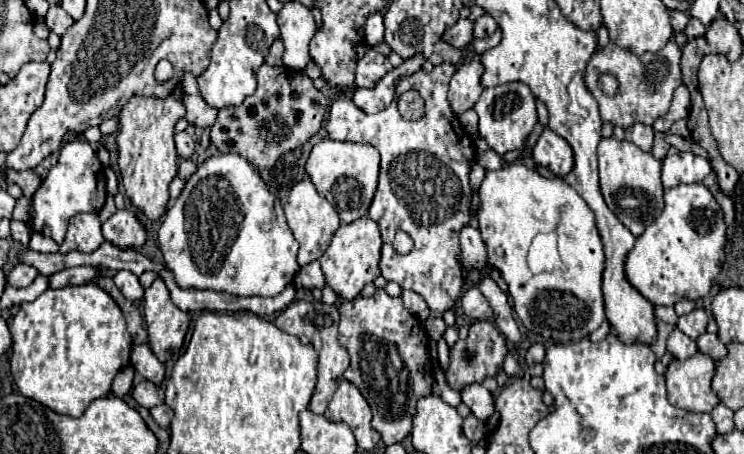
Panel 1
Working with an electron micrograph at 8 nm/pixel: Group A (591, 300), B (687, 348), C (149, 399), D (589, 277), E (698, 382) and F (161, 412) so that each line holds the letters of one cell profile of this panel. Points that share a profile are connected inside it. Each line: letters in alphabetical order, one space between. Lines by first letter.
A D
B
C
E
F

